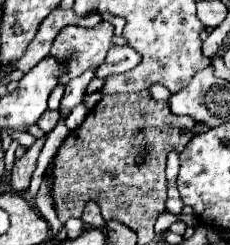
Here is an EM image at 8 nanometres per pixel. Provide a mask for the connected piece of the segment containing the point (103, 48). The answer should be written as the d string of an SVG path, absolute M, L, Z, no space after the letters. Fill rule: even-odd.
M108 21L98 23L92 29L82 29L82 27L64 27L50 51L52 57L68 59L64 61L68 65L68 77L78 77L82 75L90 65L98 67L104 59L108 49L112 47L112 35L114 27Z

